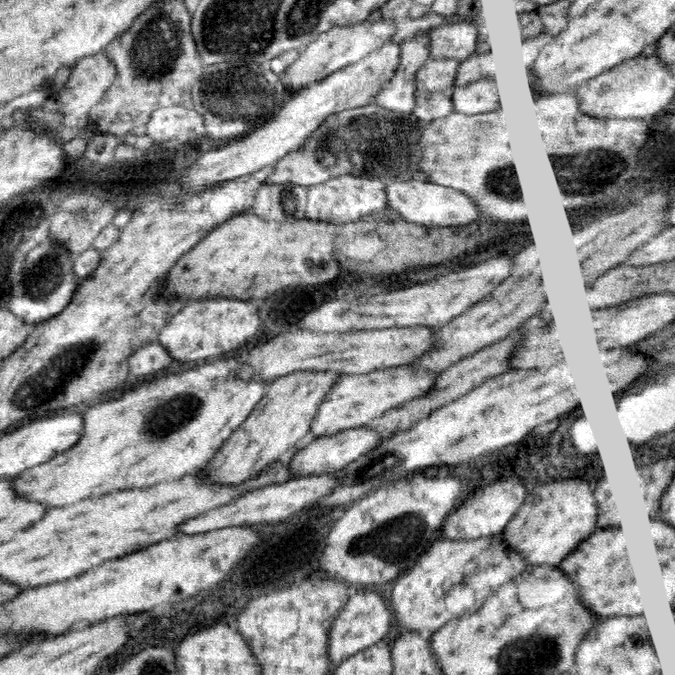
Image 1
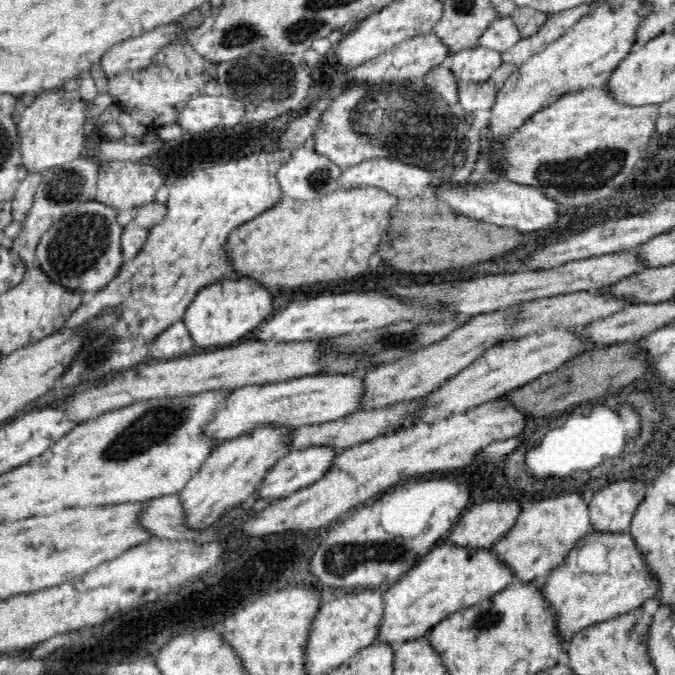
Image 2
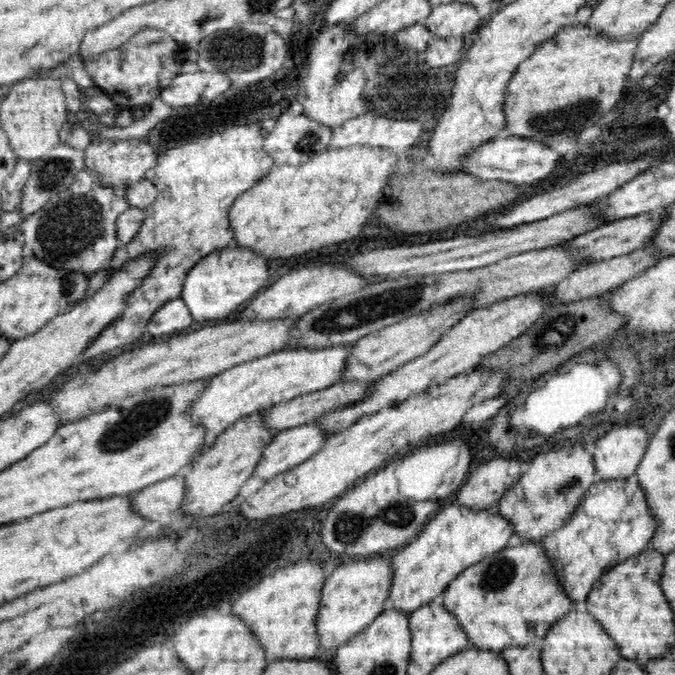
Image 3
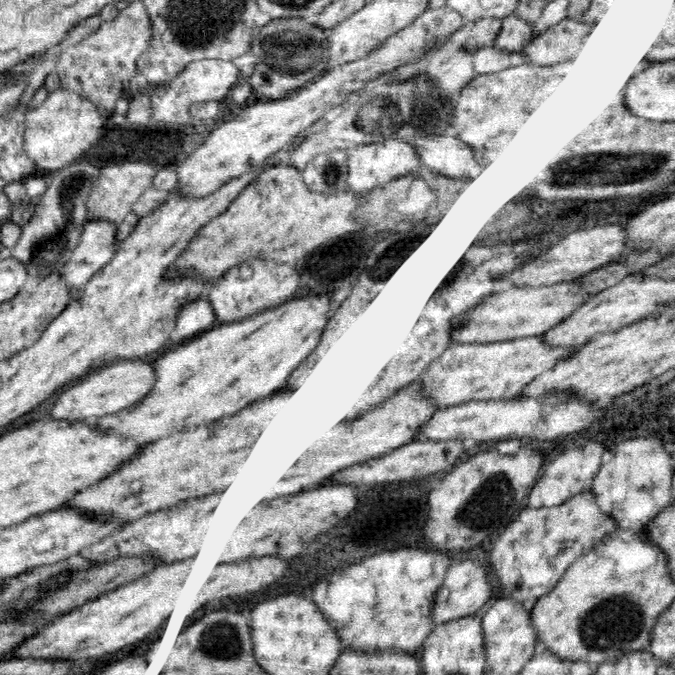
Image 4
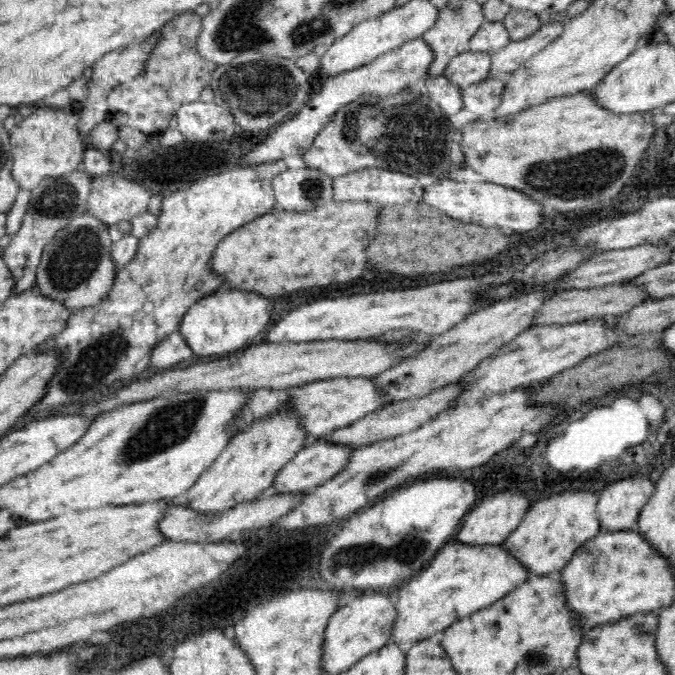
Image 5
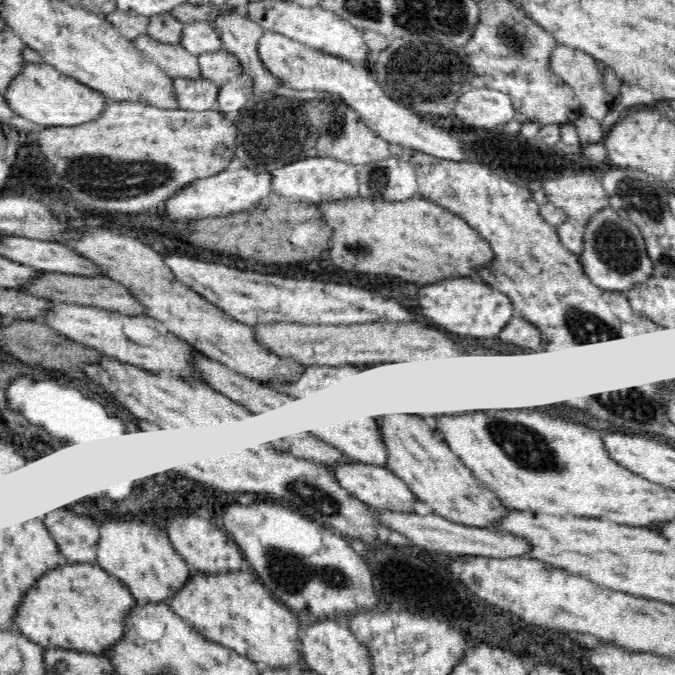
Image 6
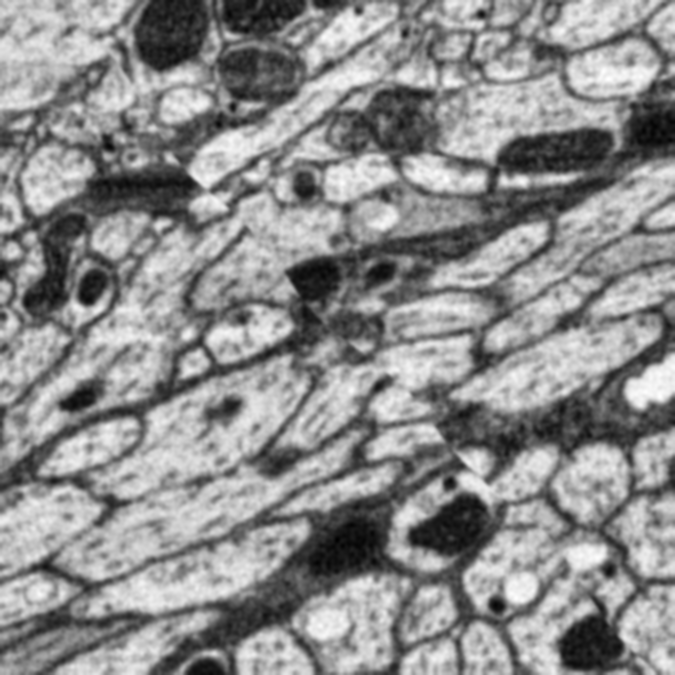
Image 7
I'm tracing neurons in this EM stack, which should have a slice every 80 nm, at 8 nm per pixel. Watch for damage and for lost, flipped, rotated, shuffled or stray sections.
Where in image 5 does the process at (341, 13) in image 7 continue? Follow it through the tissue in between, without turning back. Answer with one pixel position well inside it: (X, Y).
(369, 39)

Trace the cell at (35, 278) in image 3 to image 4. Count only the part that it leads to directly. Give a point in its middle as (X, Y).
(19, 322)

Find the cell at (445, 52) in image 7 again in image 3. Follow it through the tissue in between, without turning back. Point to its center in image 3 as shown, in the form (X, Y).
(451, 21)

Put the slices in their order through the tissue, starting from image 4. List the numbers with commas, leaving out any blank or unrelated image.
4, 7, 1, 6, 5, 2, 3

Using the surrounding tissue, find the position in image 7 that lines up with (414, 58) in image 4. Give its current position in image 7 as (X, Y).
(376, 74)

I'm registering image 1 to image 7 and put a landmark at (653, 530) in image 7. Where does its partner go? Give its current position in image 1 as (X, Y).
(621, 562)

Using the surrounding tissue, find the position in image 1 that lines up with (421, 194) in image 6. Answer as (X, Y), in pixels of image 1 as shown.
(253, 211)

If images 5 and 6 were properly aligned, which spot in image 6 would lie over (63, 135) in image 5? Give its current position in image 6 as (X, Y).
(622, 130)

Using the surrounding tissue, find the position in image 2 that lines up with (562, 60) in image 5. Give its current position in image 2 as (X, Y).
(564, 57)

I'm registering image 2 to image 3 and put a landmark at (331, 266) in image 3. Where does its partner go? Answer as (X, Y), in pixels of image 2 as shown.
(340, 300)

